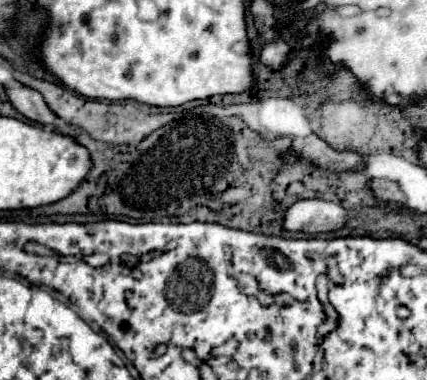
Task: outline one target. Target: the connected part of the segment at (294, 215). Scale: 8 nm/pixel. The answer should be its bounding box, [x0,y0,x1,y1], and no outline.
[285,199,349,233]

